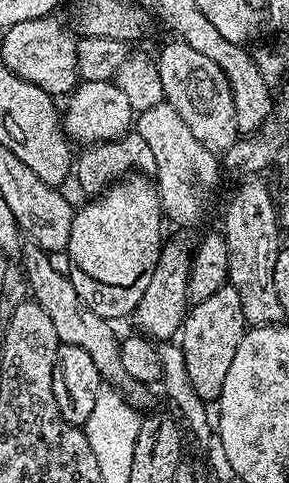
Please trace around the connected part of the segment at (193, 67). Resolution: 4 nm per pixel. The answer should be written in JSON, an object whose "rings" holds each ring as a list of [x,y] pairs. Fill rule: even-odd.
{"rings":[[[174,42],[165,44],[157,54],[164,100],[173,109],[177,109],[177,117],[189,125],[193,137],[197,137],[205,149],[216,153],[228,151],[241,135],[235,120],[229,81],[223,70],[209,61],[209,57],[197,53],[197,49],[189,49],[187,43]]]}

